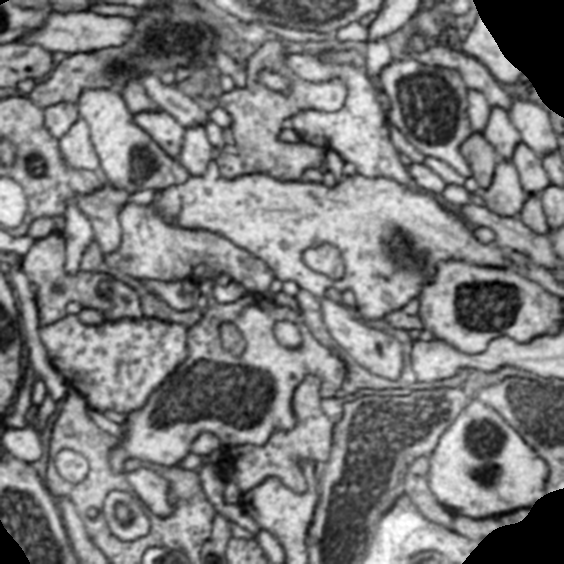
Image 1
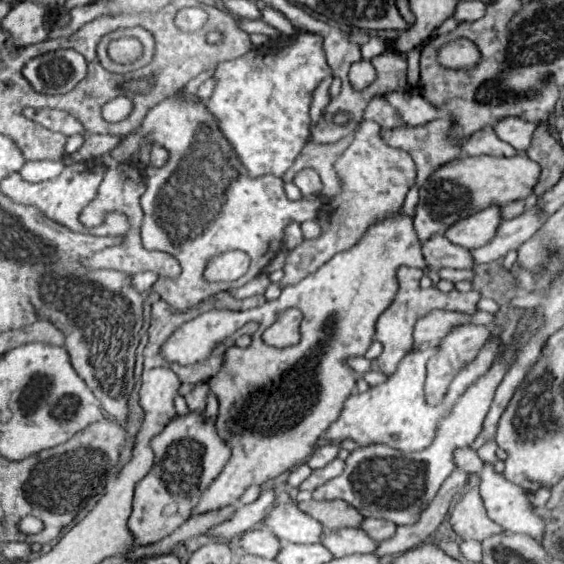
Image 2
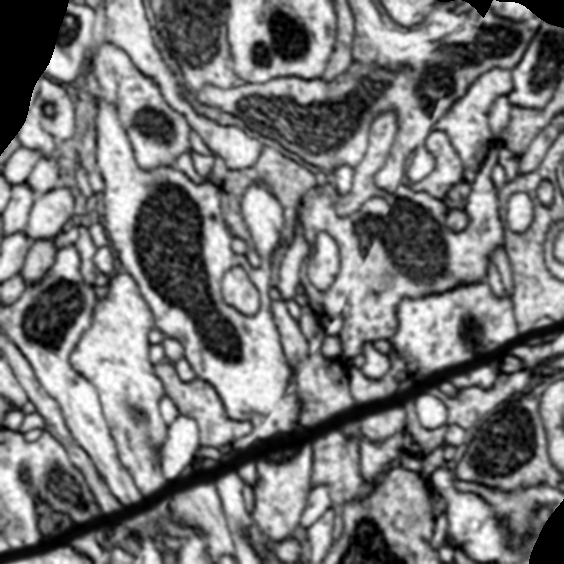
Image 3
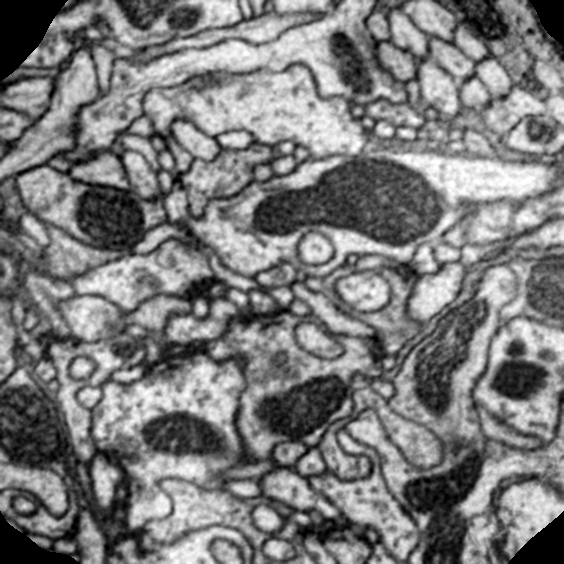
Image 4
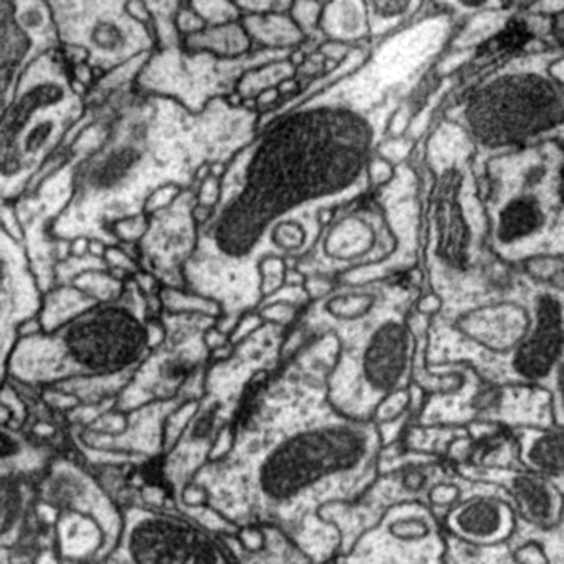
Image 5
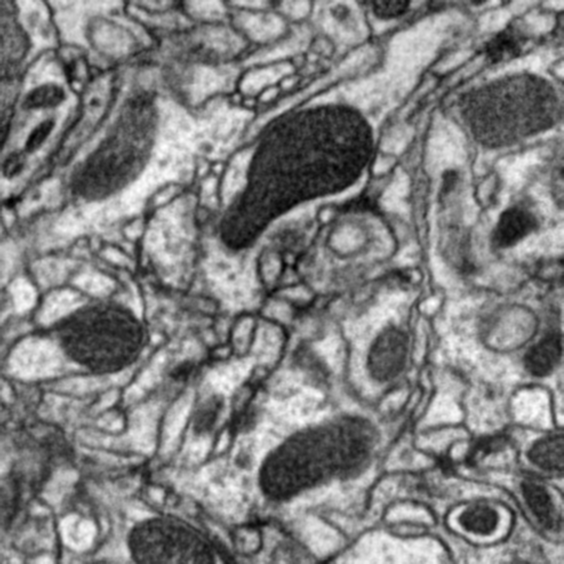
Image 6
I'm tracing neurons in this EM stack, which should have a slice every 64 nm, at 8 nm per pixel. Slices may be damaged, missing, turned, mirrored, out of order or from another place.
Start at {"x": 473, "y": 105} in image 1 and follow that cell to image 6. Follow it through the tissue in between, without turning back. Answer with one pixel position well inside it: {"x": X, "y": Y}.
{"x": 172, "y": 20}

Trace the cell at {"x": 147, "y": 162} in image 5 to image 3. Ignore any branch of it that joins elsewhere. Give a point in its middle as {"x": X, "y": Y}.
{"x": 114, "y": 358}

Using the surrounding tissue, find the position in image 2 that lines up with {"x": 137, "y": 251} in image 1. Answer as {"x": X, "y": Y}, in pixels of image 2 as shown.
{"x": 364, "y": 159}

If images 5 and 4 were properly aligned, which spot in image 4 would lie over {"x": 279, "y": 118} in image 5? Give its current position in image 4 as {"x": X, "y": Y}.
{"x": 382, "y": 152}

